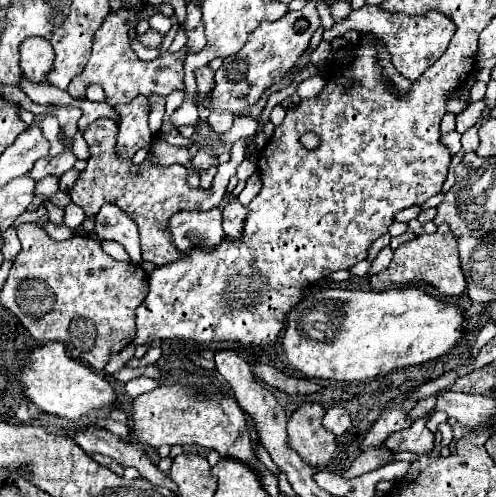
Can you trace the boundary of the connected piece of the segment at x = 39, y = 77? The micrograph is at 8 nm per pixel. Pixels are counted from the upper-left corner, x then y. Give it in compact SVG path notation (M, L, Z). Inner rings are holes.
M28 37L20 45L20 67L32 81L46 81L46 73L52 71L54 49L50 41L42 37Z

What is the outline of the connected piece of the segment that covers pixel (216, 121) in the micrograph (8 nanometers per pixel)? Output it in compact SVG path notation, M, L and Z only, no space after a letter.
M210 113L210 117L208 117L208 125L212 127L212 131L214 133L218 133L218 135L222 135L222 133L226 133L230 127L232 127L232 121L234 121L234 117L232 117L232 113Z

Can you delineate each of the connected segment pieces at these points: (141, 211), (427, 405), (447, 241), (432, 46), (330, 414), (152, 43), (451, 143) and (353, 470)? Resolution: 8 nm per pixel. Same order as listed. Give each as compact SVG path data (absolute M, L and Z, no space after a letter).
M96 119L94 123L88 125L84 131L84 139L90 147L90 159L84 171L80 171L76 183L72 185L72 203L84 209L86 217L98 215L100 207L104 203L118 205L128 217L132 217L140 229L140 245L142 245L142 259L162 267L172 261L176 261L182 253L176 249L172 243L172 233L168 229L168 221L174 213L178 211L208 211L218 207L224 199L226 185L232 175L236 175L236 167L244 161L244 141L236 141L232 147L232 157L228 163L222 163L218 167L218 173L214 178L214 185L210 193L204 193L200 189L192 189L186 181L186 168L180 164L162 167L152 165L146 168L148 161L142 163L143 167L138 167L132 161L122 161L116 157L116 135L118 135L118 125L112 119Z
M428 397L428 399L422 399L422 401L418 401L418 405L416 405L416 409L410 413L410 417L412 419L418 419L418 417L422 417L424 413L428 413L430 409L432 409L432 405L436 403L436 397Z
M440 225L438 231L434 235L418 235L416 239L400 245L394 251L394 257L390 261L390 265L378 273L370 277L370 285L372 289L392 289L392 287L404 287L410 283L428 283L432 285L442 297L454 297L454 295L462 295L466 289L466 281L464 281L464 273L460 269L460 257L458 257L458 243L456 237L452 235L452 231L448 229L448 225Z
M364 5L362 9L352 11L348 19L334 23L332 29L324 31L322 37L326 41L332 41L336 37L342 37L348 29L380 37L388 53L392 55L392 65L398 69L398 73L410 81L416 81L444 53L456 31L456 25L436 9L430 9L424 15L408 15L408 13L390 13L376 5Z
M334 405L334 407L330 407L330 409L326 411L326 415L324 415L324 419L322 419L322 425L324 425L326 429L334 431L336 435L342 435L342 433L352 425L352 421L350 421L350 415L346 413L344 407Z
M150 29L148 33L144 33L144 35L138 35L138 41L142 43L142 45L146 45L146 47L160 47L162 45L162 33L158 33L158 31L154 31L154 29Z
M452 131L452 133L446 133L446 135L442 135L440 137L440 143L450 151L450 155L456 155L458 151L460 151L460 133L456 133L456 131Z
M382 445L382 447L376 447L376 449L366 449L366 451L362 451L362 453L356 457L356 461L352 463L352 467L344 473L344 477L352 479L352 477L364 475L364 473L368 473L368 471L372 471L372 469L378 469L380 465L384 465L386 461L390 461L392 455L394 455L394 453L388 451L384 445Z

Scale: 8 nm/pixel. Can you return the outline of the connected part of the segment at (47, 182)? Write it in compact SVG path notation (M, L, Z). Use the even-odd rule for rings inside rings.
M46 177L44 181L38 181L34 185L34 195L42 195L42 197L52 197L58 191L58 179L56 177Z

